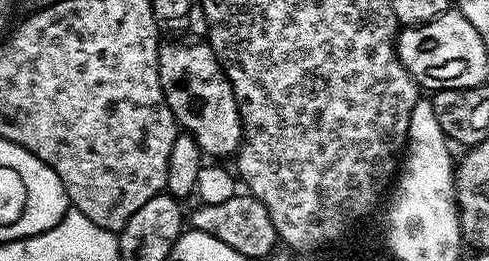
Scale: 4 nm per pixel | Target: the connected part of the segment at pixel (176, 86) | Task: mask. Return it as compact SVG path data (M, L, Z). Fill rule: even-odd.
M166 42L158 45L158 73L160 86L164 90L164 98L172 110L175 121L183 133L192 138L200 146L203 157L222 158L233 157L242 144L242 119L238 113L238 103L234 97L234 87L226 76L218 55L206 42Z

